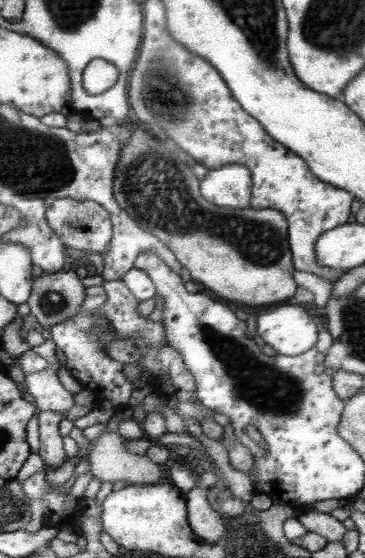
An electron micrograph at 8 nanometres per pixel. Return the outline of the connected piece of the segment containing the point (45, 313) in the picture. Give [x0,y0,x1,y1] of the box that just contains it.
[28,267,85,340]

